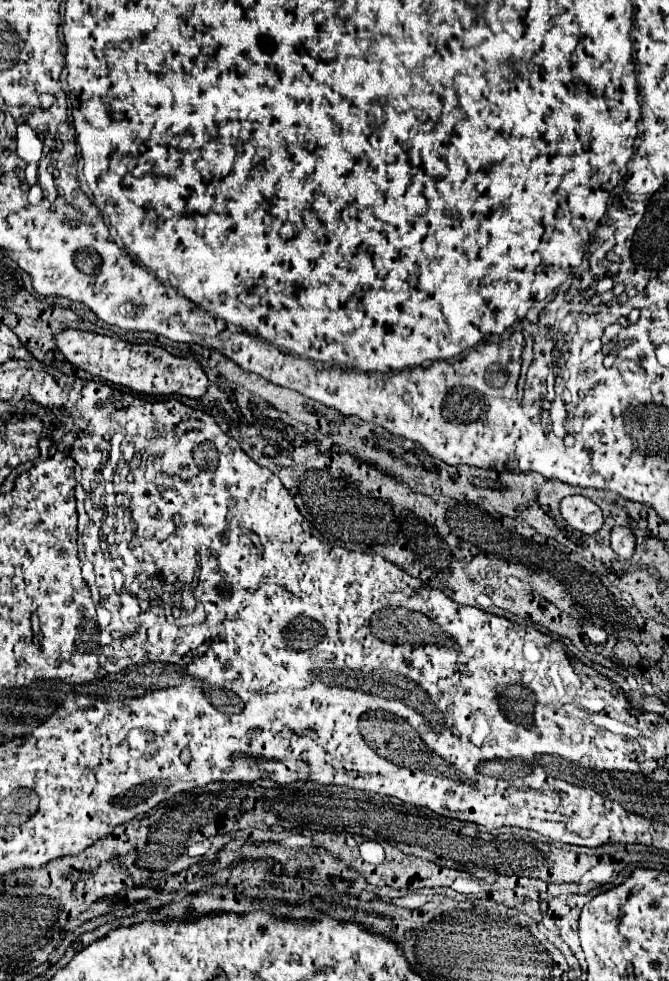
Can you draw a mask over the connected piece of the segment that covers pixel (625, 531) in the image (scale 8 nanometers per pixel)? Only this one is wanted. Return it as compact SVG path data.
M615 526L611 532L611 548L624 559L631 559L635 552L636 538L629 528Z

